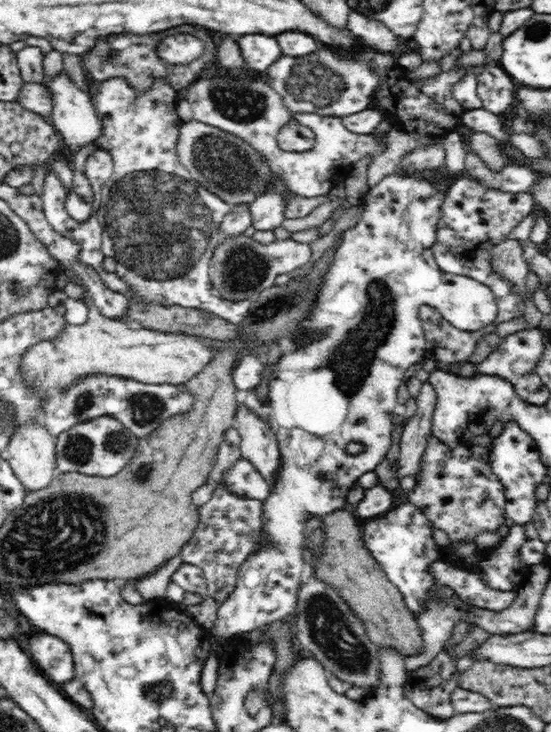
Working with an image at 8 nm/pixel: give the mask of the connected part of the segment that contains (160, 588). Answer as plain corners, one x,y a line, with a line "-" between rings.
181,554
167,560
159,569
149,576
135,580
134,588
146,600
154,600
165,596
167,582
174,576
174,572
184,564

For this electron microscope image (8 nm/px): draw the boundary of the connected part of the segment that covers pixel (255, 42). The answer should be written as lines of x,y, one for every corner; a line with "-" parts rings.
252,34
252,36
240,36
238,40
244,60
248,68
264,72
282,56
280,43
272,36
262,36
262,34

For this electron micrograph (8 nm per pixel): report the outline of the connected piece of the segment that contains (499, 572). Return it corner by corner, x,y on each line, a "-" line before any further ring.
512,525
508,533
504,537
501,537
497,544
490,548
485,548
484,551
482,551
482,549
477,550
476,553
471,556
472,564
470,571
477,574
483,584
492,590
502,592
518,591
528,580
529,571
531,570
531,566
528,565
528,563
524,563
524,559
522,559
522,555
520,555
520,550
522,550
522,546
526,544
528,539
523,525

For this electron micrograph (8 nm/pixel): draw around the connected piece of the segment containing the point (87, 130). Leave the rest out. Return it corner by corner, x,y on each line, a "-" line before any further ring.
63,73
52,82
46,83
45,86
52,96
52,124
58,131
59,137
64,141
64,146
67,146
70,155
74,151
80,150
81,147
85,150
89,143
95,141
104,132
104,123
98,115
96,105
92,103
91,96
76,89

